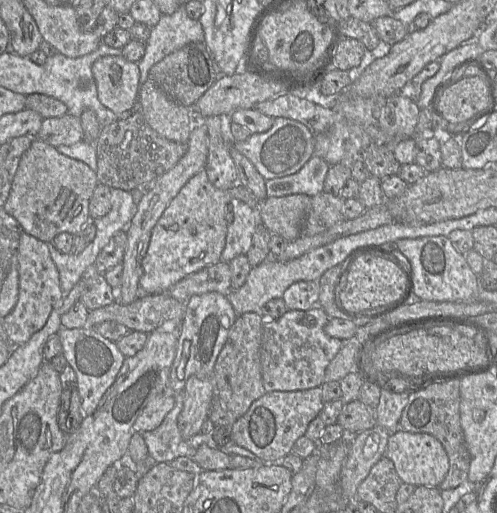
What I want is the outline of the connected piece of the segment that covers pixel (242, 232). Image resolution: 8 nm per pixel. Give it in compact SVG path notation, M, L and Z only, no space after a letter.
M232 199L234 218L227 227L226 245L221 254L221 260L230 262L239 255L245 255L252 245L252 237L261 225L258 208L252 208L247 203Z

